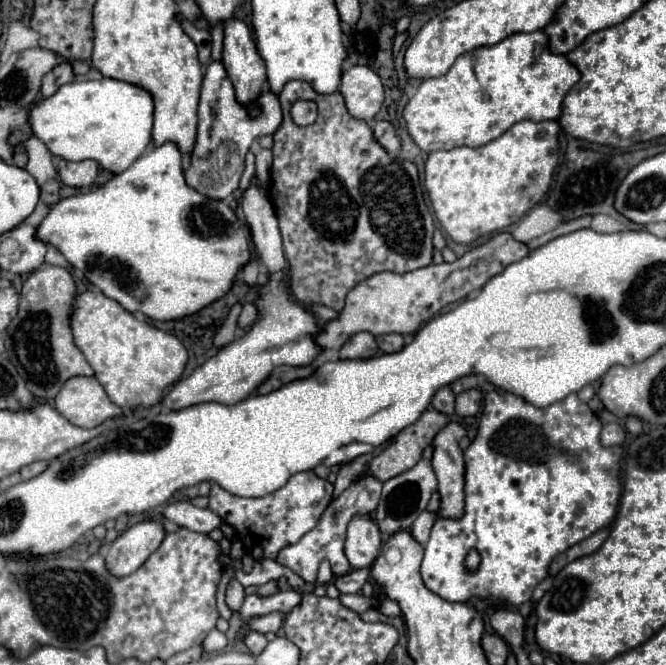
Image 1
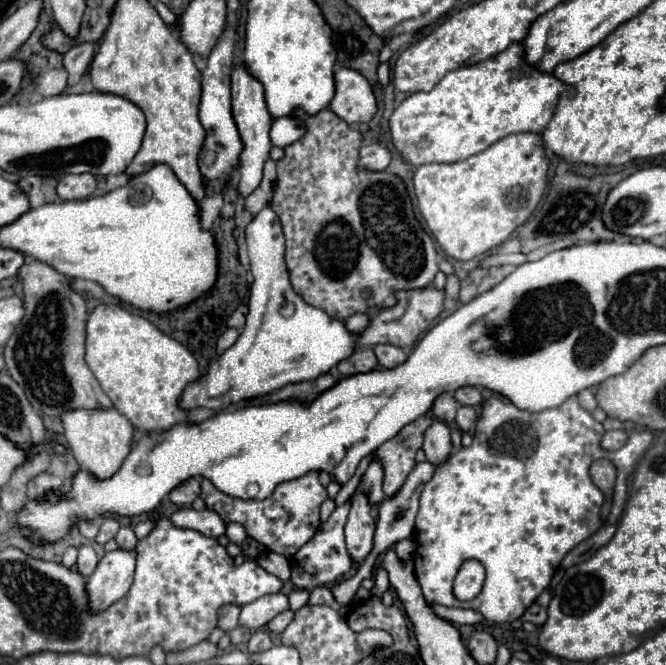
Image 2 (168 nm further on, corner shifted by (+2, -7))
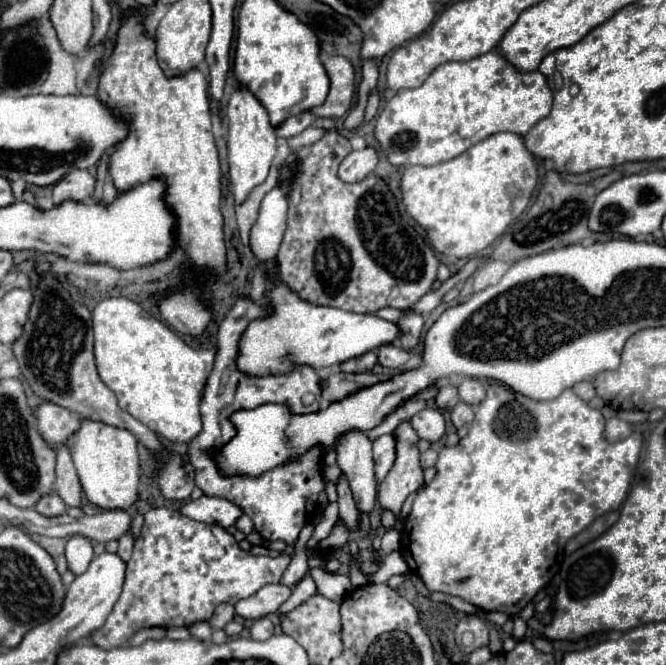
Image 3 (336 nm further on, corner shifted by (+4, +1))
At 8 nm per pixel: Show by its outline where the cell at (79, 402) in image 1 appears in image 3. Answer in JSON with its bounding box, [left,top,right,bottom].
[68,418,140,510]

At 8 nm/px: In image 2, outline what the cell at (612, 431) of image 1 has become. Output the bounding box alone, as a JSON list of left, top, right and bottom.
[602,430,628,450]

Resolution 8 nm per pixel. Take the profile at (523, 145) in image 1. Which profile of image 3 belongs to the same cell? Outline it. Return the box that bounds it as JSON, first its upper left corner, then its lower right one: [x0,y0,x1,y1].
[402,132,538,258]

